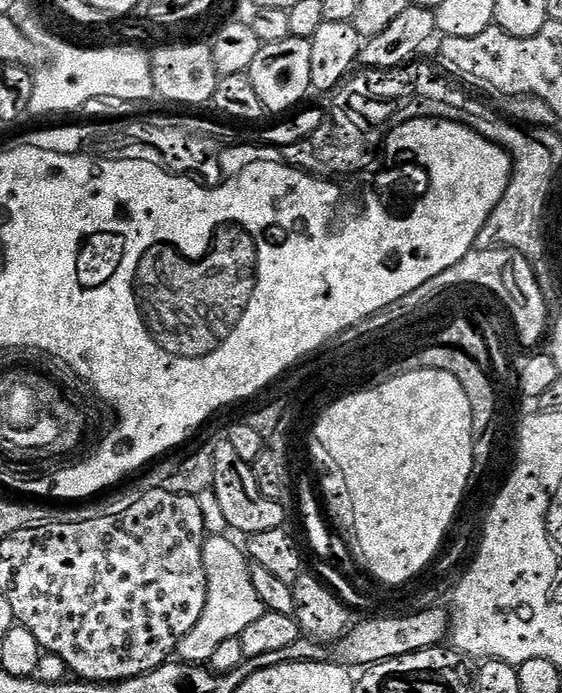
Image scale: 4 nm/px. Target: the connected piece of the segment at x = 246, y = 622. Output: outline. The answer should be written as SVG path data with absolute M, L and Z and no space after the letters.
M208 536L202 546L202 566L206 566L206 606L202 606L202 618L182 638L178 649L181 661L189 664L207 665L214 658L214 650L222 646L222 642L235 640L266 610L266 604L252 581L253 565L250 563L245 549L235 544L235 539L226 536Z

